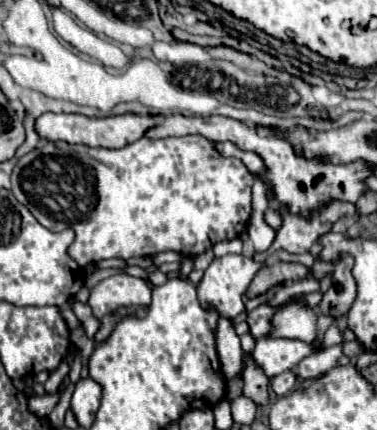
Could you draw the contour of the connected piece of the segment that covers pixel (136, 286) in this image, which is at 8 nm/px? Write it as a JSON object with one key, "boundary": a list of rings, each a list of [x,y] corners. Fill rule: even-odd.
{"boundary":[[[119,273],[103,279],[91,289],[91,297],[89,297],[89,305],[95,317],[103,317],[105,313],[123,305],[137,307],[149,303],[151,303],[151,287],[147,285],[147,281],[139,277],[131,277],[127,273]]]}

